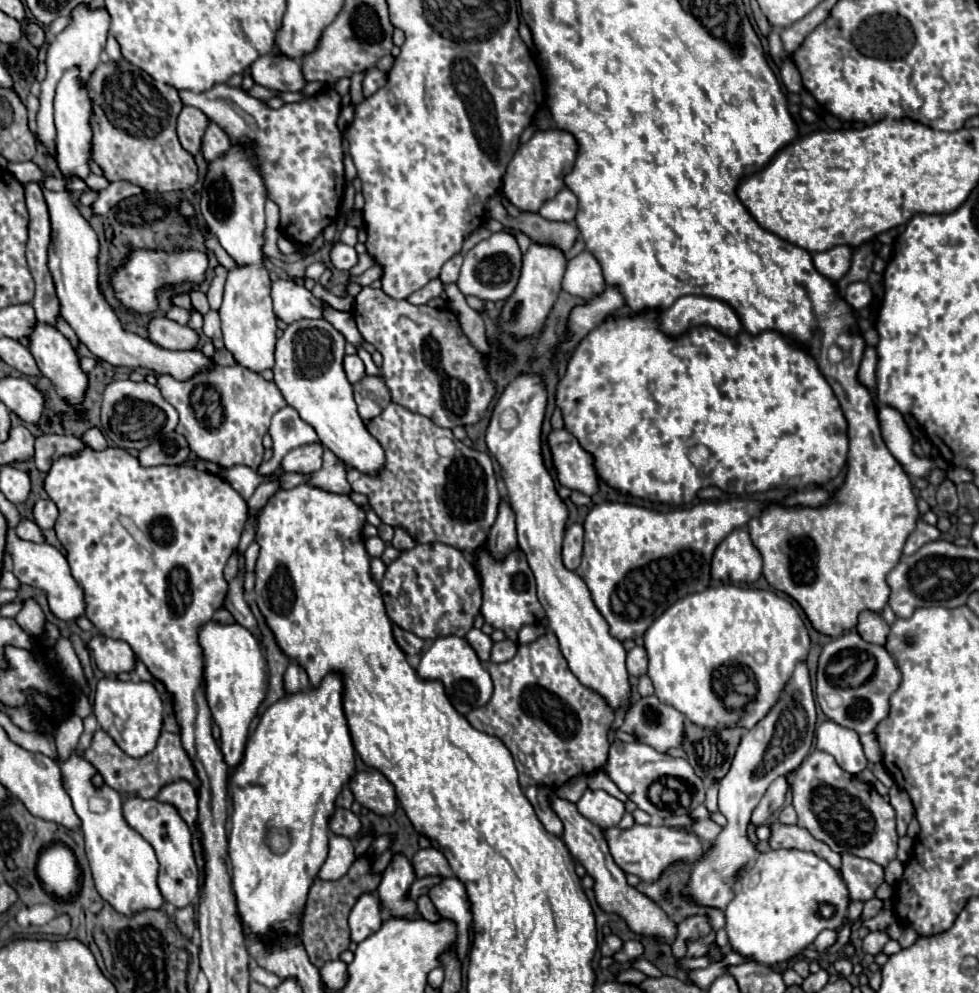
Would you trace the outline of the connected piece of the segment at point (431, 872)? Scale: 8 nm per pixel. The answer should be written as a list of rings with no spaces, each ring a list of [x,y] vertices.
[[[427,848],[427,850],[419,850],[413,860],[413,870],[415,870],[415,876],[417,878],[425,878],[425,876],[453,876],[453,870],[447,862],[447,858],[435,850],[435,848]]]

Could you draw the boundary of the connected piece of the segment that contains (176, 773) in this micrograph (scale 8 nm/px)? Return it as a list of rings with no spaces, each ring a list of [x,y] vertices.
[[[101,728],[95,732],[93,742],[87,750],[81,752],[81,756],[91,762],[101,776],[105,776],[105,784],[111,786],[113,790],[117,790],[121,796],[139,796],[145,800],[151,800],[159,794],[159,790],[167,784],[173,784],[177,780],[187,780],[191,784],[199,784],[197,780],[197,772],[193,768],[193,762],[189,758],[189,754],[185,752],[185,748],[181,746],[181,736],[179,734],[171,734],[167,730],[161,732],[159,742],[155,746],[153,752],[145,754],[143,758],[131,758],[127,756],[115,742],[111,736],[107,736]]]

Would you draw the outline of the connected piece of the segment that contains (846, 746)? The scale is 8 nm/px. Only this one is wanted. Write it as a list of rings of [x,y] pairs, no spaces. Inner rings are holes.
[[[831,720],[823,722],[817,728],[817,748],[831,754],[837,764],[849,774],[859,774],[867,768],[867,758],[863,754],[861,742],[857,740],[857,732],[849,732],[849,728],[841,728]]]

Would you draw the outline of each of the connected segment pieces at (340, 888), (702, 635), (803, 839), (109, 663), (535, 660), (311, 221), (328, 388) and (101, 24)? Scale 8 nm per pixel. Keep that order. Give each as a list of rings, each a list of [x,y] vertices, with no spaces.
[[[357,858],[349,868],[349,872],[339,880],[325,882],[321,878],[315,878],[313,886],[309,888],[305,912],[301,918],[301,940],[305,944],[305,950],[313,966],[321,968],[321,964],[329,960],[337,960],[339,954],[349,948],[351,940],[349,940],[347,916],[353,904],[359,900],[359,896],[377,890],[379,882],[381,882],[381,874],[373,874],[371,858]]]
[[[709,586],[703,592],[695,592],[689,594],[681,600],[677,600],[669,610],[665,610],[645,632],[645,650],[649,656],[649,668],[647,668],[647,676],[651,678],[653,686],[655,686],[655,696],[663,702],[669,704],[673,708],[677,708],[681,714],[685,714],[685,718],[689,722],[693,722],[699,728],[733,728],[733,726],[741,726],[745,730],[753,728],[761,718],[765,718],[769,714],[769,710],[777,704],[777,700],[781,698],[781,692],[785,690],[787,682],[791,680],[791,674],[795,670],[795,666],[799,662],[803,662],[809,654],[809,632],[799,616],[799,612],[795,610],[795,606],[783,598],[779,598],[775,592],[769,590],[757,590],[757,588],[739,588],[739,586]]]
[[[775,822],[771,826],[771,848],[779,850],[779,848],[789,848],[789,850],[807,850],[813,852],[815,856],[827,860],[837,872],[841,870],[841,856],[837,852],[833,852],[827,844],[821,844],[819,840],[813,840],[813,836],[809,836],[809,832],[805,832],[805,828],[797,828],[797,826],[785,826]]]
[[[93,636],[89,642],[91,658],[105,674],[121,674],[135,670],[135,654],[125,640]]]
[[[549,632],[543,638],[521,644],[517,656],[509,660],[509,664],[489,664],[489,674],[495,684],[495,692],[489,704],[469,712],[465,718],[469,724],[485,734],[497,736],[513,754],[515,766],[519,770],[519,784],[521,788],[527,786],[553,786],[559,788],[575,776],[597,772],[607,766],[607,732],[615,720],[615,710],[605,702],[601,694],[583,686],[573,672],[569,670],[563,654],[559,652],[557,638]]]
[[[217,84],[209,92],[191,92],[181,90],[179,98],[185,106],[195,106],[205,112],[213,122],[217,122],[229,136],[233,146],[241,146],[245,154],[249,152],[263,176],[269,198],[279,206],[281,214],[281,234],[293,240],[297,246],[309,246],[317,240],[325,226],[329,226],[341,214],[343,190],[345,190],[345,170],[343,170],[343,134],[337,128],[337,118],[341,112],[341,94],[333,86],[321,88],[321,92],[307,96],[301,102],[283,104],[273,110],[267,108],[261,100],[249,96],[241,88],[229,88],[227,84]]]
[[[325,318],[297,320],[289,324],[275,348],[275,384],[285,402],[311,424],[325,448],[331,448],[347,466],[361,472],[375,472],[383,468],[383,448],[369,436],[363,420],[357,414],[353,386],[345,376],[345,336]]]
[[[87,2],[79,4],[71,10],[71,22],[69,26],[55,36],[55,40],[51,40],[49,50],[47,50],[47,76],[41,82],[41,94],[39,94],[39,110],[37,110],[37,130],[35,130],[35,138],[37,142],[45,148],[45,152],[55,158],[55,124],[53,124],[53,96],[55,96],[55,88],[63,76],[65,70],[69,68],[77,68],[79,70],[79,78],[83,84],[87,84],[89,74],[95,70],[95,66],[101,62],[101,54],[105,50],[105,40],[107,40],[107,32],[109,32],[109,24],[111,24],[111,16],[107,12],[105,6],[101,8],[91,8]]]

